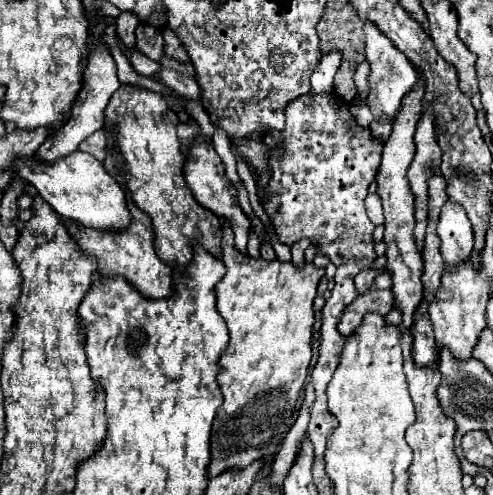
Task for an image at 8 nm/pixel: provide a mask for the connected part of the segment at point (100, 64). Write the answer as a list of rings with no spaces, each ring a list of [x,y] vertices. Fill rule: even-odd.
[[[100,40],[100,48],[96,48],[96,52],[92,52],[90,56],[90,62],[86,66],[86,72],[84,72],[84,88],[80,92],[80,100],[74,104],[72,108],[72,116],[70,120],[54,132],[54,136],[50,136],[36,152],[36,158],[40,162],[54,162],[56,158],[62,158],[62,156],[68,156],[70,152],[74,152],[78,148],[78,144],[88,138],[90,134],[94,134],[96,130],[100,130],[104,126],[104,108],[110,100],[110,96],[120,88],[120,82],[118,82],[118,76],[116,76],[116,64],[114,64],[114,58],[108,50],[108,46]]]

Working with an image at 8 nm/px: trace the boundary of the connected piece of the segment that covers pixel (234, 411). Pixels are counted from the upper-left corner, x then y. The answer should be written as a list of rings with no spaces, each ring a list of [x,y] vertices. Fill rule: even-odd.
[[[224,224],[224,238],[222,238],[222,258],[226,264],[226,276],[216,284],[216,310],[224,318],[230,344],[220,356],[220,374],[218,386],[224,396],[220,410],[216,412],[212,434],[210,434],[210,464],[208,464],[208,478],[220,476],[226,470],[246,468],[256,460],[264,460],[274,456],[284,434],[288,432],[290,418],[294,414],[294,404],[300,396],[300,390],[306,382],[312,350],[312,324],[314,324],[314,310],[312,300],[316,296],[316,288],[320,278],[324,276],[322,268],[314,264],[304,264],[302,270],[294,268],[292,262],[284,264],[280,260],[268,262],[264,258],[250,258],[236,252],[232,244],[232,230],[230,224]]]

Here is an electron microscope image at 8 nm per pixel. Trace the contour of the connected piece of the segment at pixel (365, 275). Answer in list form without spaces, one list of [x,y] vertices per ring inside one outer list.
[[[372,268],[360,272],[360,274],[356,276],[356,292],[358,292],[358,294],[364,294],[366,290],[370,290],[370,286],[372,286],[372,282],[374,282],[374,278],[376,278],[378,274],[380,274],[380,272],[378,272],[378,270],[372,270]]]

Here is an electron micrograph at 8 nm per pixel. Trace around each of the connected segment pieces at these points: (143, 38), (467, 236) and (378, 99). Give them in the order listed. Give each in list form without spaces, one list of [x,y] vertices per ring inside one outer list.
[[[140,23],[136,30],[136,46],[139,50],[150,59],[160,63],[164,52],[164,40],[161,29]]]
[[[446,200],[440,210],[438,236],[442,240],[442,256],[446,260],[446,266],[456,266],[470,258],[474,246],[474,232],[460,204]]]
[[[364,24],[364,34],[366,34],[366,60],[370,62],[370,94],[368,94],[368,106],[374,114],[376,120],[386,118],[390,122],[396,120],[400,106],[402,106],[402,98],[412,92],[412,88],[416,86],[416,70],[412,68],[412,64],[408,64],[408,58],[392,48],[392,42],[378,30],[372,28],[370,24]]]

